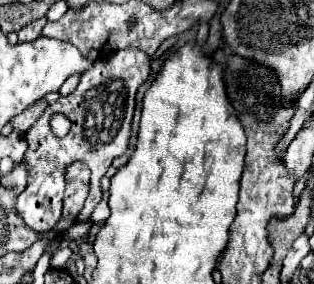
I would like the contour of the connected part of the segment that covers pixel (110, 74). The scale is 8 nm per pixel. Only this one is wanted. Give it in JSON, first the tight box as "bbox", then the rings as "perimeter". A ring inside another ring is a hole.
{"bbox":[17,48,149,232],"perimeter":[[[137,48],[117,50],[113,58],[97,60],[81,74],[79,86],[69,96],[61,96],[57,102],[49,104],[43,116],[27,132],[29,148],[23,162],[29,168],[29,184],[17,198],[17,212],[29,228],[49,232],[59,222],[65,190],[65,166],[75,160],[87,164],[91,170],[91,212],[101,202],[101,178],[109,170],[113,158],[123,156],[129,148],[135,96],[139,86],[149,78],[149,64],[149,56]],[[57,112],[71,120],[71,130],[65,138],[51,138],[49,120],[51,114]]]}

